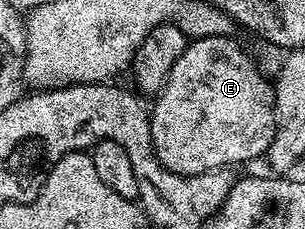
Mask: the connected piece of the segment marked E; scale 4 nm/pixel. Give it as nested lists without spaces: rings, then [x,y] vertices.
[[[203,36],[194,38],[187,43],[186,49],[180,54],[180,58],[176,58],[176,66],[172,66],[172,70],[168,74],[166,84],[161,92],[158,93],[152,104],[150,112],[150,125],[152,126],[152,142],[154,143],[154,153],[158,156],[163,168],[167,168],[169,172],[175,172],[181,176],[195,176],[201,172],[211,172],[213,168],[225,168],[227,166],[235,166],[234,164],[242,164],[245,160],[254,160],[265,157],[266,151],[270,149],[270,143],[274,137],[276,130],[276,118],[274,117],[274,85],[268,79],[262,77],[260,69],[254,65],[254,60],[246,52],[237,52],[234,49],[233,39],[230,36]]]

